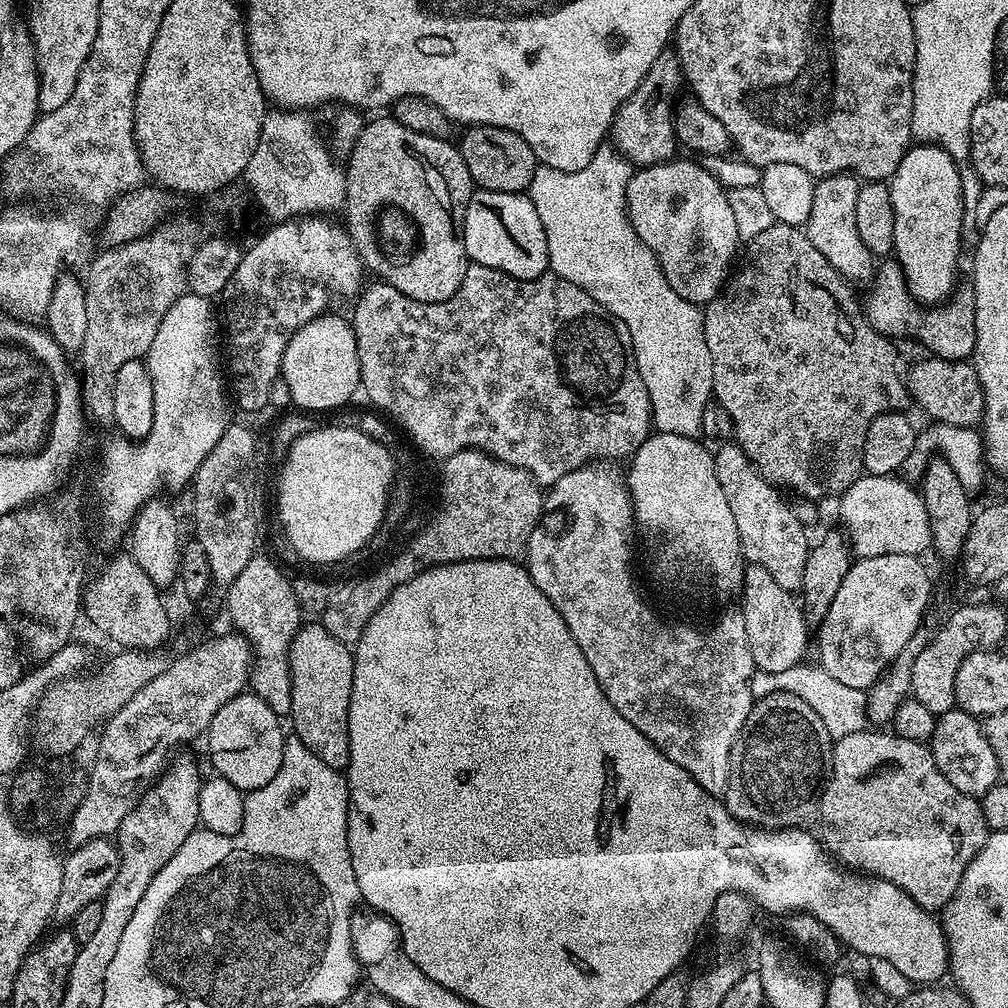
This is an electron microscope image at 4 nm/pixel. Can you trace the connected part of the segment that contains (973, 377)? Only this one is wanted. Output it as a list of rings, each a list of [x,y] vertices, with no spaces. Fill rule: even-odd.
[[[927,359],[918,361],[909,372],[906,372],[909,397],[929,416],[929,421],[959,428],[976,428],[984,419],[984,391],[978,382],[976,369],[968,360]]]

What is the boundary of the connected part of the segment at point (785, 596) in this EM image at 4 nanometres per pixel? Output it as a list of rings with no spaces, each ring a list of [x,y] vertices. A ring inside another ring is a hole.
[[[745,563],[744,566],[743,596],[742,611],[746,622],[746,638],[750,642],[750,654],[754,658],[757,669],[761,672],[777,672],[790,670],[790,666],[801,663],[805,659],[804,651],[808,648],[808,635],[810,635],[801,601],[793,593],[782,590],[782,586],[774,582],[774,577],[763,566],[750,563]]]

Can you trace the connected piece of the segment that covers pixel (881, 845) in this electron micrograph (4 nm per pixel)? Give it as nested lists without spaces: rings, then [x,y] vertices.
[[[865,730],[854,734],[846,734],[846,738],[833,743],[832,770],[828,774],[828,783],[824,786],[824,793],[820,795],[819,823],[822,822],[828,827],[828,832],[832,835],[833,849],[831,848],[831,851],[841,865],[852,870],[859,870],[869,876],[877,876],[886,882],[894,882],[894,886],[906,890],[906,894],[910,894],[910,898],[914,898],[914,902],[918,902],[918,906],[922,906],[927,912],[939,913],[952,901],[958,890],[958,884],[962,882],[962,874],[966,874],[966,866],[970,866],[970,862],[978,855],[982,846],[988,840],[990,829],[986,818],[982,814],[982,806],[977,797],[962,794],[962,790],[958,790],[951,784],[947,780],[946,774],[942,774],[942,770],[938,770],[938,762],[934,762],[934,754],[927,743],[902,738],[888,730],[872,731],[876,732]]]

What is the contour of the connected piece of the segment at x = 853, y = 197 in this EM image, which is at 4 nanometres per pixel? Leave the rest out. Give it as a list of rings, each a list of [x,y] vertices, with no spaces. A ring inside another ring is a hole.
[[[851,174],[826,176],[815,181],[813,190],[813,206],[804,233],[814,242],[815,248],[840,271],[840,275],[849,282],[855,280],[871,281],[874,276],[874,257],[866,246],[862,246],[862,238],[858,238],[857,207],[858,190],[861,181]]]

